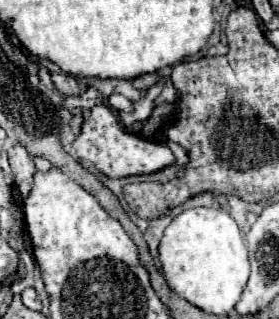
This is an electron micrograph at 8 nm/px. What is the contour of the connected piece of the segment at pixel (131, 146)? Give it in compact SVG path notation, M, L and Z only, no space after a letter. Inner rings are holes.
M95 105L93 109L89 109L89 115L81 125L81 133L75 137L71 147L81 163L89 163L93 169L107 175L109 179L151 175L175 163L175 155L167 145L123 131L121 123L107 105Z

